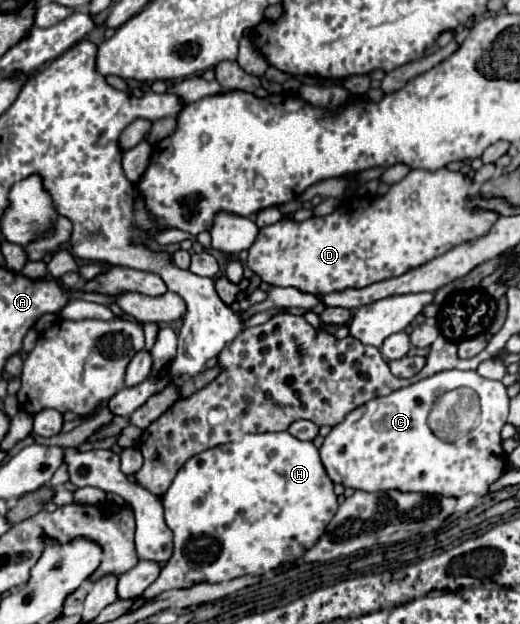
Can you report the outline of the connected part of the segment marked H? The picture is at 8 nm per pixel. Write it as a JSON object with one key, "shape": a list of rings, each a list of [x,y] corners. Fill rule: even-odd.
{"shape":[[[288,432],[246,434],[240,442],[222,444],[192,456],[178,470],[168,492],[162,496],[162,504],[166,526],[174,532],[174,556],[166,562],[158,580],[146,588],[144,598],[148,600],[172,588],[190,588],[194,582],[186,580],[186,574],[192,570],[202,572],[208,582],[222,582],[246,574],[262,574],[292,562],[318,542],[338,510],[332,480],[326,476],[318,448]]]}

